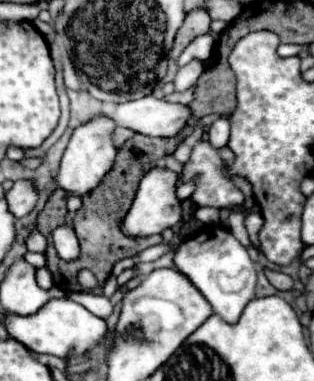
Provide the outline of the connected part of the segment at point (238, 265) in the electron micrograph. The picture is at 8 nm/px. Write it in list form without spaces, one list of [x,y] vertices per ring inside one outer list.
[[[212,226],[206,232],[186,240],[176,250],[176,268],[190,278],[190,282],[204,294],[212,310],[226,320],[236,324],[244,306],[254,298],[256,290],[256,270],[246,248],[222,226]]]

